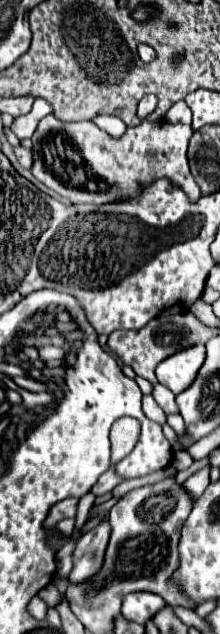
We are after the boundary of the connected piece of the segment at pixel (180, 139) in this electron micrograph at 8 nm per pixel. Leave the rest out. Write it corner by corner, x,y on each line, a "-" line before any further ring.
53,113
43,117
35,129
33,141
33,167
31,173
49,189
67,197
71,203
111,203
127,199
143,185
153,183
157,177
173,179
191,201
201,197
189,163
187,145
193,129
189,125
171,125
167,121
143,121
137,127
127,127
123,137
111,137
91,121
65,123

